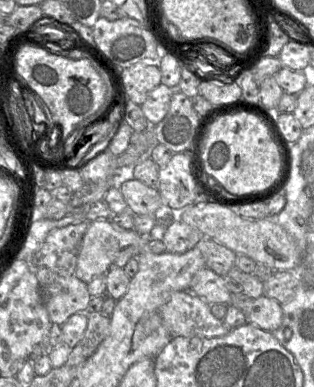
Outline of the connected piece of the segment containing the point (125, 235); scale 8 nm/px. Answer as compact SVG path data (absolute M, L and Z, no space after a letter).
M110 219L92 221L81 241L74 275L85 283L105 276L122 250L147 239L135 230L119 228Z

